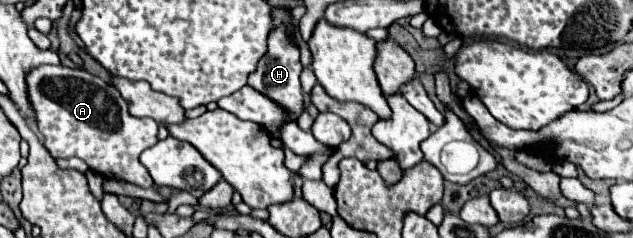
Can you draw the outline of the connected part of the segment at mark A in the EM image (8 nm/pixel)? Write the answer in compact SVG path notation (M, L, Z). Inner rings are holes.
M40 65L28 73L26 83L36 111L38 131L54 159L80 157L102 177L152 187L152 177L140 163L140 153L158 141L158 123L130 115L128 101L114 85L90 75L86 69L70 69L64 65Z

